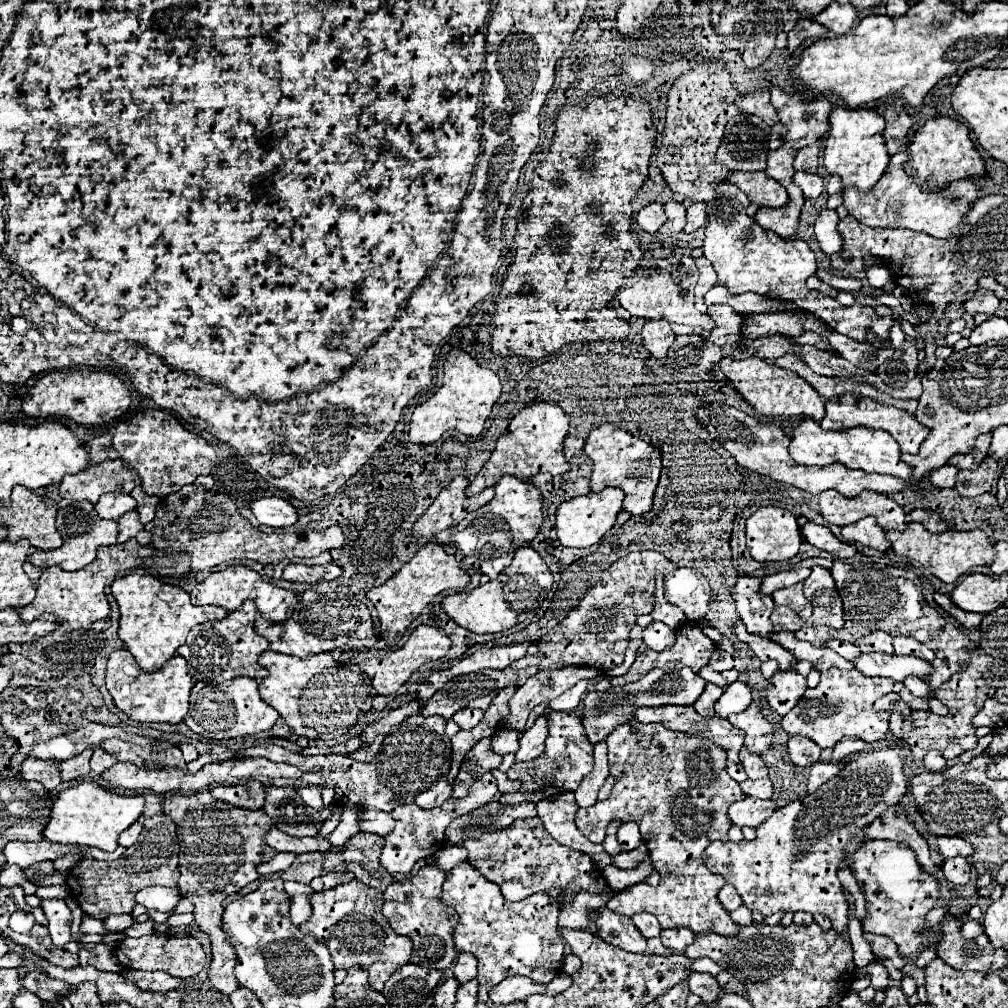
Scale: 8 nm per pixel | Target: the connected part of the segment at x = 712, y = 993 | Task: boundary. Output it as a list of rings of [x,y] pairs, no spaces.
[[[691,972],[691,982],[689,988],[693,994],[697,994],[707,1006],[713,1004],[719,996],[719,984],[711,974],[701,974],[701,972]]]

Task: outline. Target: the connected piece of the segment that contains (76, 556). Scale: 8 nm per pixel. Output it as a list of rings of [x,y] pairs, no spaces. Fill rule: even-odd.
[[[73,502],[67,508],[61,508],[57,514],[57,530],[63,536],[63,546],[57,550],[47,552],[33,552],[29,556],[29,562],[39,568],[47,566],[59,566],[61,570],[81,570],[83,566],[91,564],[95,560],[95,552],[99,546],[109,546],[117,542],[117,522],[103,520],[97,516],[91,502]]]

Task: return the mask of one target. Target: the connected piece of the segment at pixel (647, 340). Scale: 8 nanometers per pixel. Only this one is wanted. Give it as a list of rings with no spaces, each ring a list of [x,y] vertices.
[[[649,320],[649,322],[645,322],[641,334],[643,334],[643,346],[655,358],[665,358],[669,346],[675,340],[675,334],[673,334],[671,324],[667,320]]]

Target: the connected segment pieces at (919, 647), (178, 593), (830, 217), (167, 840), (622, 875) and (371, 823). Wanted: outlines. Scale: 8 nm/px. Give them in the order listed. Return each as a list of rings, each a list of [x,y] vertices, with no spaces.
[[[899,636],[899,638],[893,638],[893,648],[895,648],[895,654],[909,654],[909,656],[917,656],[917,658],[923,658],[923,660],[933,660],[935,654],[921,642],[917,642],[915,638],[911,636]]]
[[[141,568],[117,578],[111,584],[111,594],[121,610],[119,638],[145,672],[155,672],[173,658],[193,626],[207,620],[223,620],[229,614],[229,610],[221,606],[193,606],[189,594],[181,586],[163,584]]]
[[[823,210],[813,228],[815,228],[815,238],[819,242],[819,248],[825,252],[825,254],[835,254],[835,252],[843,252],[841,250],[841,236],[837,234],[837,222],[839,222],[839,216],[835,210]]]
[[[157,814],[153,818],[141,818],[141,836],[131,846],[133,854],[123,854],[115,862],[101,862],[91,856],[83,860],[67,874],[71,896],[77,900],[81,910],[95,919],[105,920],[111,914],[129,914],[135,906],[135,894],[147,886],[177,886],[179,880],[179,842],[175,822]]]
[[[645,856],[643,862],[639,862],[637,868],[629,868],[629,870],[621,870],[617,866],[607,866],[603,870],[603,878],[607,880],[607,884],[611,884],[611,888],[617,888],[617,890],[625,890],[627,886],[633,886],[637,882],[643,882],[649,874],[653,872],[653,864],[651,864],[651,858]]]
[[[367,808],[367,810],[361,812],[361,820],[359,820],[361,832],[385,836],[393,830],[393,826],[395,826],[395,820],[391,818],[389,812],[381,812],[381,810],[375,810],[375,808]]]

